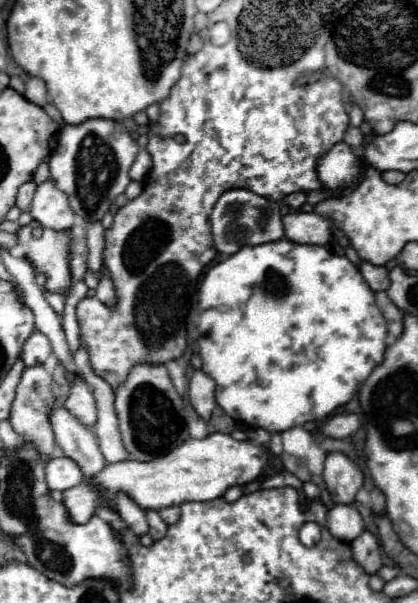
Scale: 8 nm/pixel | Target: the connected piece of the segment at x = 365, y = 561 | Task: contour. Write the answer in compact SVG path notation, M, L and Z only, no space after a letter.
M364 530L352 544L352 556L356 560L356 564L366 572L366 574L378 574L378 570L384 566L382 564L382 556L380 556L380 548L376 538Z

